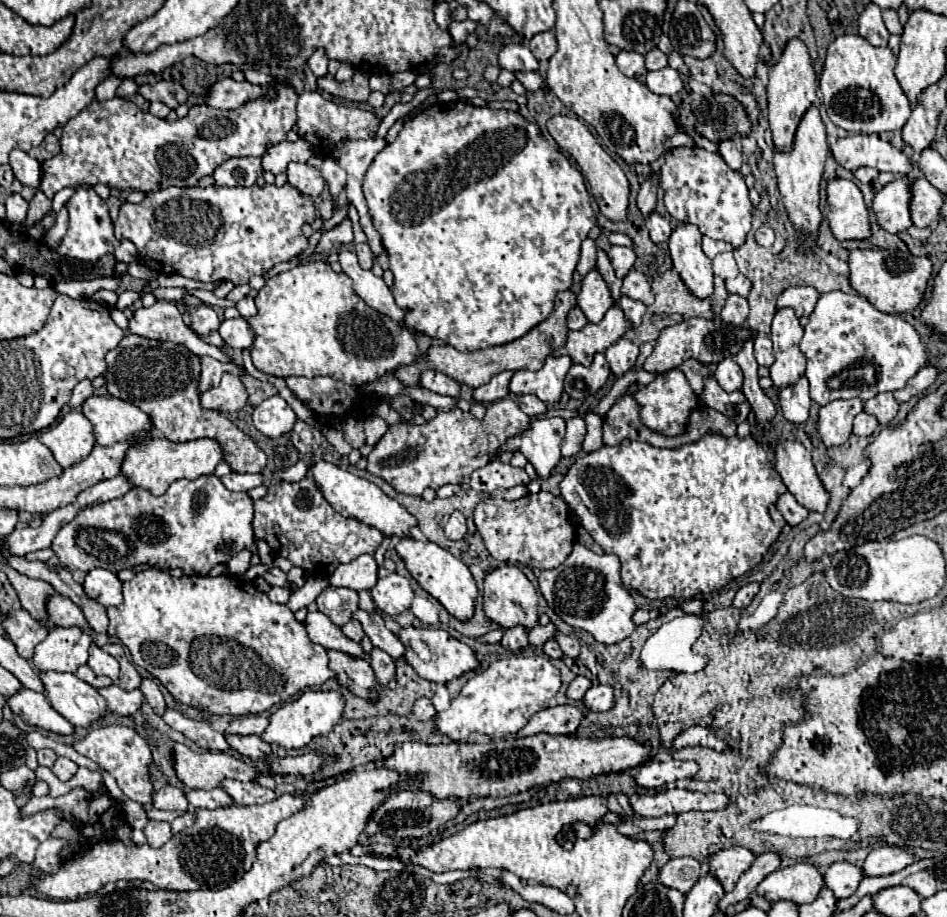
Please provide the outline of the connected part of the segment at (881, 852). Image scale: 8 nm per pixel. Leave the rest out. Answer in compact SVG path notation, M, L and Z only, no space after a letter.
M878 847L874 849L862 869L866 875L872 875L872 877L878 877L878 875L892 875L894 871L902 871L902 867L908 867L910 863L918 861L918 857L902 847Z

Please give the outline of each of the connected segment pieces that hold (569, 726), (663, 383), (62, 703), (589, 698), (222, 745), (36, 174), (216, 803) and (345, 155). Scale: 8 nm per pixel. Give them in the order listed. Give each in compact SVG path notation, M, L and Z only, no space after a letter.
M556 705L534 715L528 725L518 733L518 737L550 733L550 735L572 735L580 727L584 711L574 705Z
M670 369L662 375L658 375L650 385L638 389L634 393L634 399L638 401L638 405L642 407L640 411L640 417L642 417L642 423L662 435L678 435L686 429L686 421L688 421L688 415L690 415L690 409L694 409L698 405L698 399L692 391L692 387L688 385L686 377L682 371L678 369Z
M40 671L38 675L50 705L72 725L88 727L106 713L106 701L102 695L74 673Z
M594 685L584 695L584 703L592 711L608 711L608 709L612 709L614 707L614 687L610 687L610 685Z
M168 709L162 719L176 731L184 733L190 741L194 741L198 747L202 749L210 749L210 751L224 751L228 749L228 743L224 739L222 733L214 731L212 725L208 721L194 721L194 719L188 719L184 717L182 713L174 711L174 709Z
M14 149L10 153L10 167L14 171L14 177L22 185L30 185L30 187L40 185L40 163L34 157L30 157L28 153Z
M194 789L190 793L186 793L186 799L190 801L192 807L196 809L218 809L218 807L232 807L234 799L230 799L230 795L226 795L226 791L218 789Z
M372 137L364 141L350 141L350 143L340 143L340 147L334 151L334 161L348 173L348 183L346 183L346 193L348 201L358 209L360 213L360 225L368 237L368 245L378 259L384 251L380 235L372 227L372 219L368 215L368 207L362 195L362 177L368 169L368 165L374 161L374 157L386 147L386 139Z

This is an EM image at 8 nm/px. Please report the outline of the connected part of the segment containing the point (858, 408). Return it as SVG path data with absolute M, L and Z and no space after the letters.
M854 397L848 401L832 401L820 407L818 433L826 447L836 447L848 441L852 435L852 421L858 413L864 411L864 401Z

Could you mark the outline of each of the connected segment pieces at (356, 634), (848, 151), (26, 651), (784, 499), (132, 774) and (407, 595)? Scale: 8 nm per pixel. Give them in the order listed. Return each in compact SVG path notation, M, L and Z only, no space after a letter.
M350 619L350 621L342 627L342 631L344 631L344 635L346 635L348 639L354 639L356 643L360 643L360 641L362 641L362 637L364 637L364 631L362 631L360 623L358 623L358 621L354 621L354 619Z
M850 135L838 139L830 149L834 159L850 171L856 171L858 167L874 167L878 171L890 171L896 177L902 177L910 175L916 165L902 149L870 135Z
M26 609L10 611L8 615L4 615L2 627L6 631L6 637L16 645L18 655L22 655L28 661L34 657L36 645L48 635L48 629Z
M784 493L784 495L778 499L776 507L778 507L778 511L784 515L784 519L788 521L790 527L800 525L800 523L808 517L808 509L804 509L790 493Z
M124 725L98 727L98 729L88 731L88 735L78 739L72 747L78 753L92 759L100 769L108 771L118 781L118 787L124 791L126 797L130 797L132 801L138 801L142 805L152 803L152 799L154 799L154 787L152 787L154 779L150 775L152 753L150 753L148 743L134 729L124 727Z
M392 573L388 577L378 579L378 583L370 589L372 601L382 613L398 615L406 611L414 599L414 591L410 587L410 581L398 573Z

